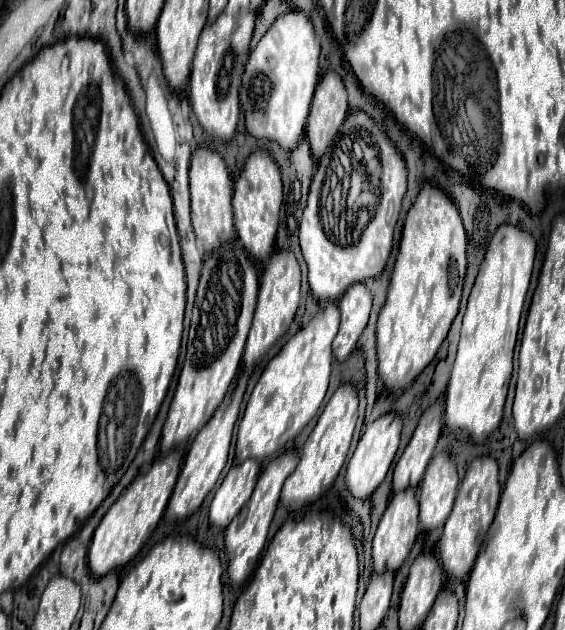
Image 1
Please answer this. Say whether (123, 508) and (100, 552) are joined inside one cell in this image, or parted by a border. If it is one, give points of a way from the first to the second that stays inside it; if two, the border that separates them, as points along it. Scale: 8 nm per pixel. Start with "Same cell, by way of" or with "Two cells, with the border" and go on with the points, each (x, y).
Same cell, by way of (115, 530)

